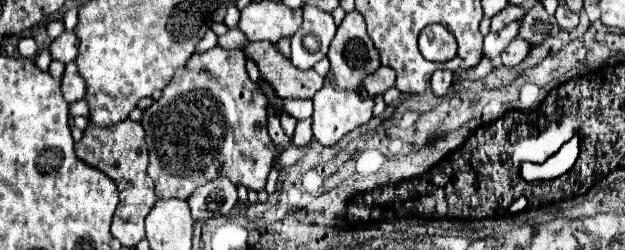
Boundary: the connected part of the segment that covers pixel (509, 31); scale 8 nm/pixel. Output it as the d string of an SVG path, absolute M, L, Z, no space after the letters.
M514 20L512 24L508 24L508 26L506 26L504 30L500 30L498 34L488 34L488 36L484 38L484 54L486 54L488 58L500 56L500 54L506 50L506 46L518 36L520 22L522 22L522 20Z

